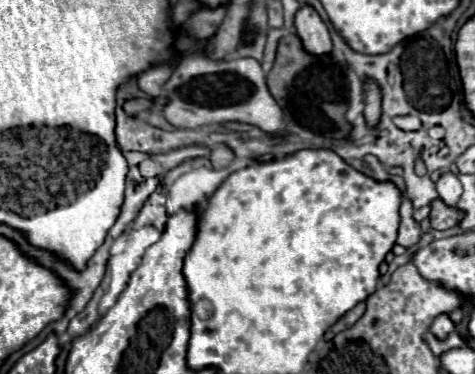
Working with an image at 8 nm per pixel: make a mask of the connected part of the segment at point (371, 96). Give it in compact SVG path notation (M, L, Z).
M368 85L366 89L366 107L364 107L364 117L368 125L376 125L376 119L380 117L380 93L376 85Z

